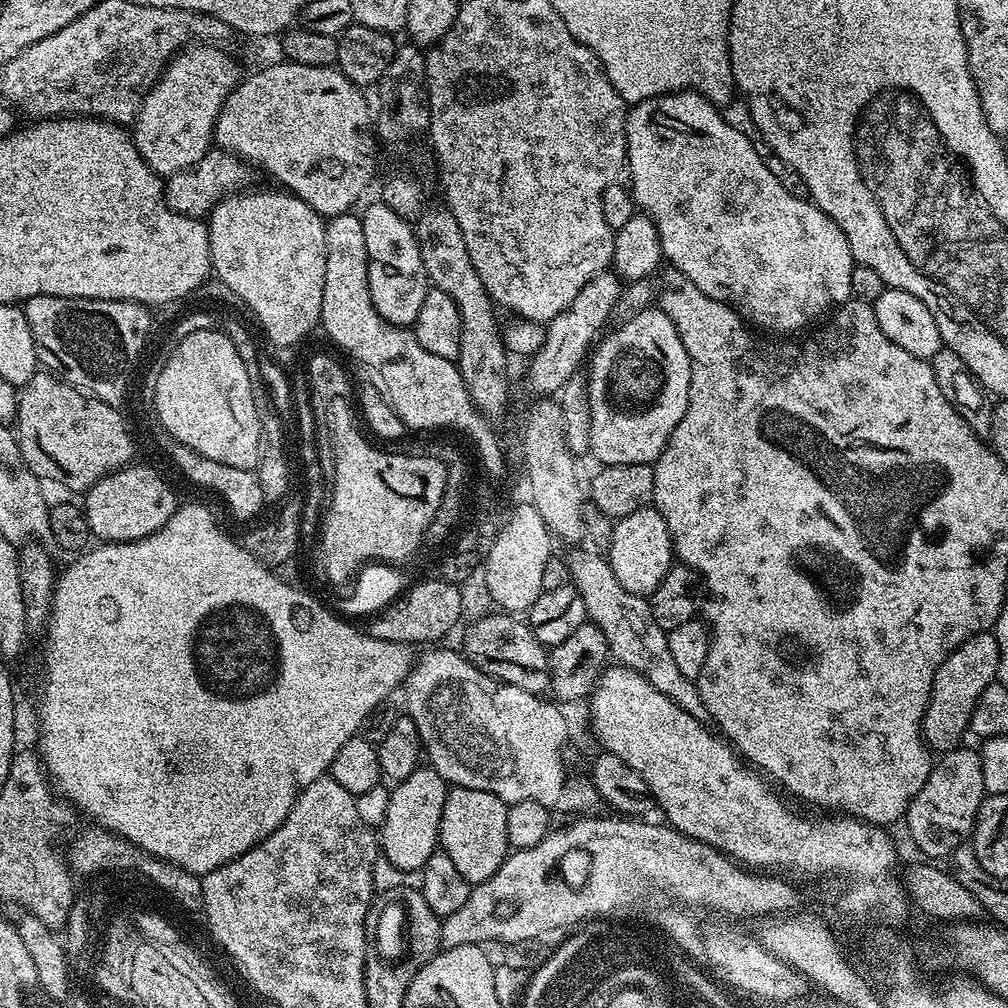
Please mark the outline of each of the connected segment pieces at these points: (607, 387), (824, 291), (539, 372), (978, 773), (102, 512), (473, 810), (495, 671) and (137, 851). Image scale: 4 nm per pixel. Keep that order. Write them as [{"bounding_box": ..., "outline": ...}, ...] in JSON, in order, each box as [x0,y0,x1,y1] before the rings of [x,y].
[{"bounding_box":[586,306,692,466],"outline":[[[649,306],[627,317],[608,337],[606,336],[595,345],[586,364],[588,401],[590,402],[591,455],[596,455],[601,460],[599,463],[604,466],[610,464],[655,465],[674,426],[678,426],[678,422],[682,422],[686,414],[692,377],[692,363],[686,354],[686,346],[682,346],[682,338],[674,322],[670,322],[670,318],[658,306]]]},{"bounding_box":[624,92,854,324],"outline":[[[668,92],[664,96],[655,96],[631,105],[624,118],[624,141],[628,147],[626,153],[626,176],[632,179],[630,191],[635,200],[637,209],[643,215],[651,216],[652,223],[656,225],[656,233],[660,235],[660,250],[665,261],[668,260],[675,271],[681,272],[687,280],[694,282],[702,294],[710,294],[710,298],[721,300],[724,304],[735,308],[745,321],[752,320],[785,320],[792,324],[801,320],[808,324],[815,316],[824,311],[835,309],[837,306],[853,299],[852,295],[852,269],[854,261],[850,242],[846,242],[846,234],[838,230],[838,222],[834,222],[811,199],[794,198],[786,186],[776,176],[775,171],[760,157],[760,152],[752,148],[752,144],[732,124],[727,124],[720,117],[720,112],[713,101],[707,100],[697,92]]]},{"bounding_box":[527,271,622,398],"outline":[[[615,271],[599,272],[593,280],[586,282],[586,286],[582,286],[582,290],[578,290],[578,298],[574,298],[574,302],[570,302],[570,306],[564,308],[562,314],[548,321],[540,351],[527,361],[528,388],[537,392],[537,397],[548,398],[559,393],[561,386],[581,371],[590,349],[601,335],[600,327],[608,319],[613,319],[621,291],[622,281]]]},{"bounding_box":[906,746,986,857],"outline":[[[961,746],[943,753],[933,763],[932,773],[926,778],[922,790],[910,802],[906,813],[906,825],[912,840],[925,852],[925,857],[951,857],[959,844],[965,843],[976,825],[976,815],[986,793],[982,782],[982,762],[975,747]]]},{"bounding_box":[82,462,178,544],"outline":[[[136,462],[97,480],[83,493],[82,507],[92,535],[97,541],[125,544],[162,530],[162,526],[166,526],[166,522],[170,522],[175,514],[178,499],[172,493],[171,486],[154,469],[143,468]]]},{"bounding_box":[439,787,510,886],"outline":[[[453,787],[446,798],[440,823],[439,847],[450,854],[454,866],[475,886],[491,878],[502,866],[510,849],[506,838],[506,810],[508,805],[486,790]]]},{"bounding_box":[464,611,551,694],"outline":[[[493,611],[493,616],[476,620],[464,632],[464,657],[487,676],[513,684],[527,692],[544,694],[549,691],[551,674],[549,672],[549,649],[534,638],[532,629],[523,619],[503,611]]]},{"bounding_box":[72,827,204,912],"outline":[[[99,827],[95,832],[88,832],[88,836],[82,836],[76,841],[76,848],[72,851],[72,860],[75,861],[76,868],[81,871],[95,871],[97,868],[114,867],[138,867],[140,871],[153,876],[149,885],[153,889],[168,888],[176,899],[172,902],[177,909],[190,912],[193,909],[204,907],[202,898],[201,877],[195,876],[192,872],[182,870],[182,866],[174,866],[174,862],[166,862],[146,850],[142,850],[138,845],[131,844],[128,840],[123,840],[115,832],[108,831],[107,828]]]}]

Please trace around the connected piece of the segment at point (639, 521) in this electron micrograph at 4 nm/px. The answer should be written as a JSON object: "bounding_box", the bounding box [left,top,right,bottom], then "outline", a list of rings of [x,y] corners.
{"bounding_box":[606,506,674,597],"outline":[[[654,506],[634,510],[634,514],[623,516],[621,520],[615,521],[612,529],[612,541],[606,553],[608,564],[613,568],[613,572],[618,582],[622,584],[632,594],[651,597],[653,590],[666,578],[666,574],[671,570],[674,563],[674,553],[672,551],[672,539],[668,533],[666,522],[662,514]]]}

